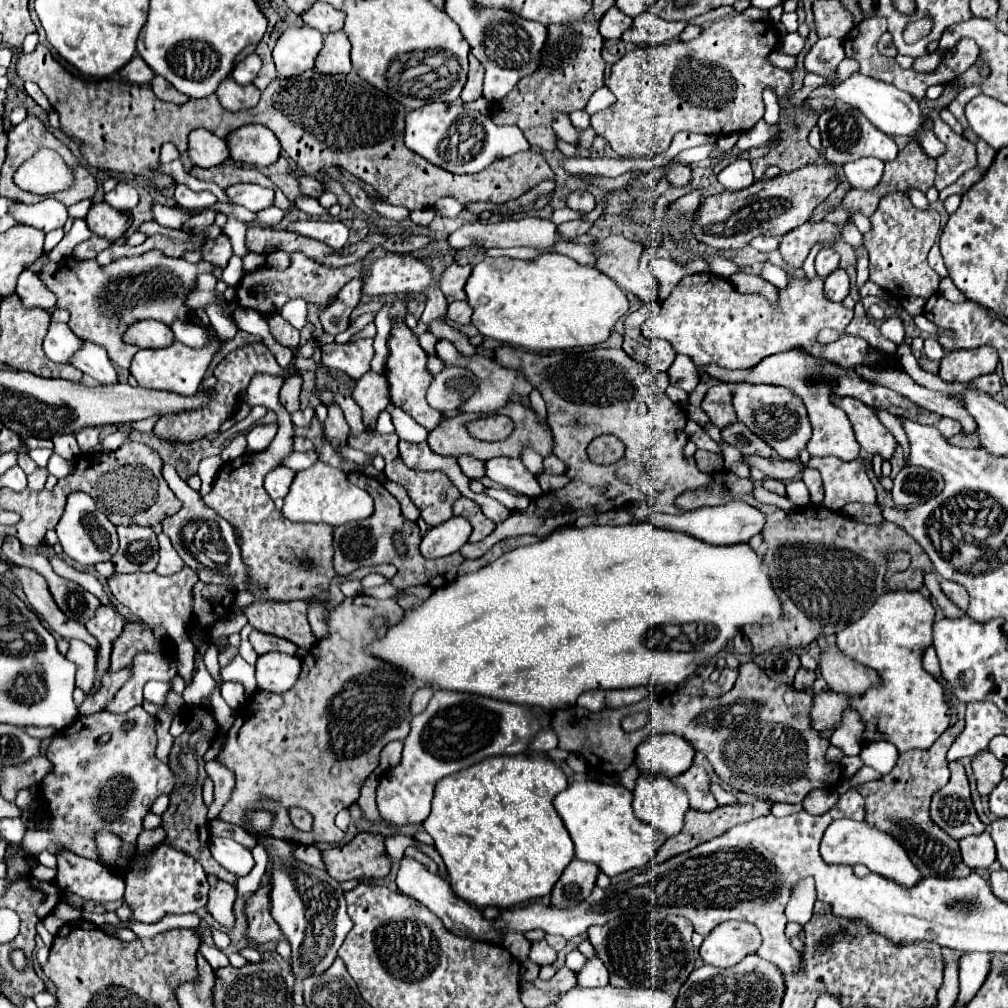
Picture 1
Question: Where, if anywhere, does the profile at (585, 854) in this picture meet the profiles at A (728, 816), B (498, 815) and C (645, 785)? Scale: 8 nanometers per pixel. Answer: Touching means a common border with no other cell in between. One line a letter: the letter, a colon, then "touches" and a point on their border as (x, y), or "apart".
A: touches (658, 850)
B: touches (562, 820)
C: touches (643, 821)

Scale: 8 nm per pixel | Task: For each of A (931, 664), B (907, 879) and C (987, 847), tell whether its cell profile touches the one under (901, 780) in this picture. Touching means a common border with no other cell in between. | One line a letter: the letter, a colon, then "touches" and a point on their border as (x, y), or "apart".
A: apart
B: touches (900, 843)
C: touches (961, 857)

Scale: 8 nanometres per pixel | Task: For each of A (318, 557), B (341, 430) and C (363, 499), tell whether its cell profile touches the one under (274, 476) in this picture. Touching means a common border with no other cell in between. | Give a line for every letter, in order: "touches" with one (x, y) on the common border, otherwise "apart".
A: touches (263, 483)
B: apart
C: touches (289, 485)

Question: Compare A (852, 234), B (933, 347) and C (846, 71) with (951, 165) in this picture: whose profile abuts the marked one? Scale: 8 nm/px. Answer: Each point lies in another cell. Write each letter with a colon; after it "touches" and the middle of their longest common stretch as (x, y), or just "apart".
A: apart
B: apart
C: apart

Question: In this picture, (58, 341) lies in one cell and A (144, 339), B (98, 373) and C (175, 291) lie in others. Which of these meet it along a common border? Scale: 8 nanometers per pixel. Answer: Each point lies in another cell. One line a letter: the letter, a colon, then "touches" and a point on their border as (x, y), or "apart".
A: apart
B: touches (74, 352)
C: touches (73, 332)

